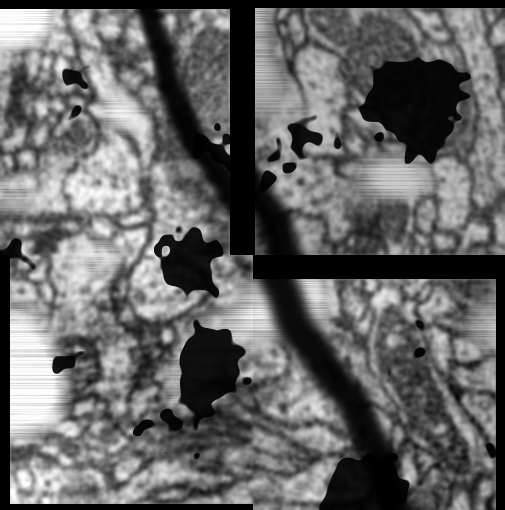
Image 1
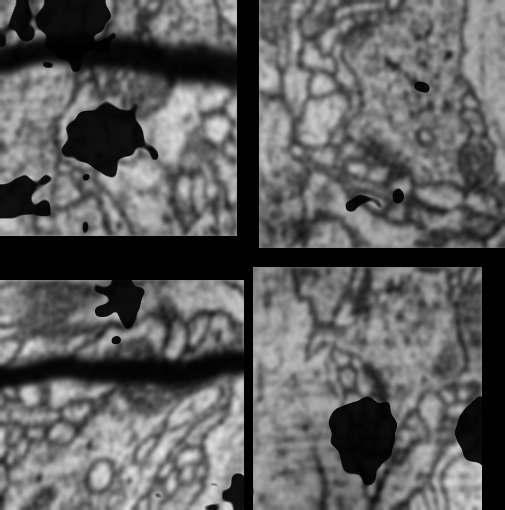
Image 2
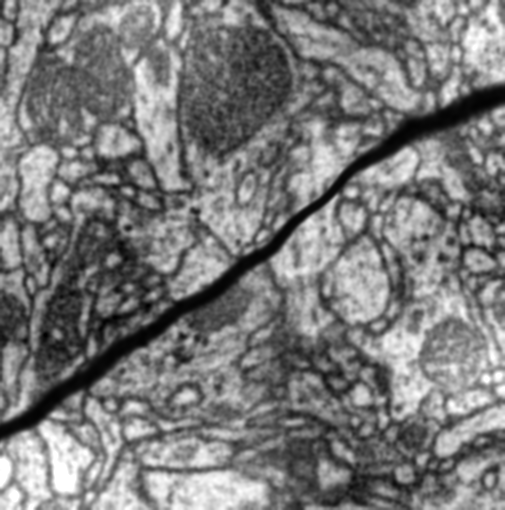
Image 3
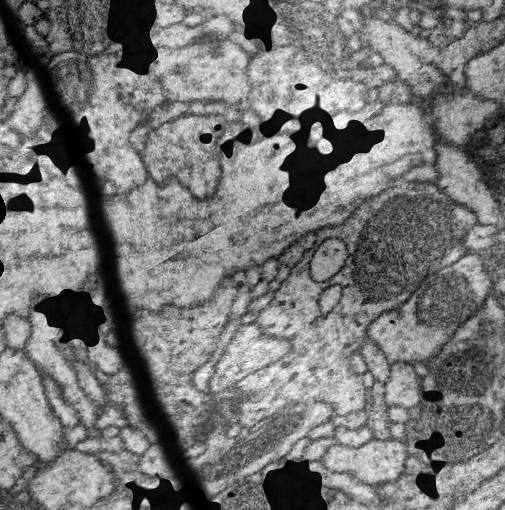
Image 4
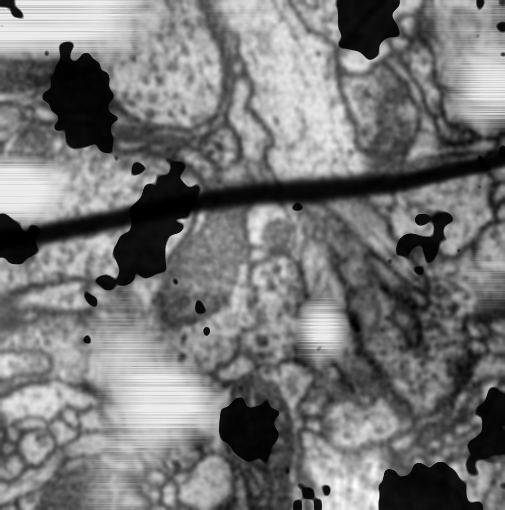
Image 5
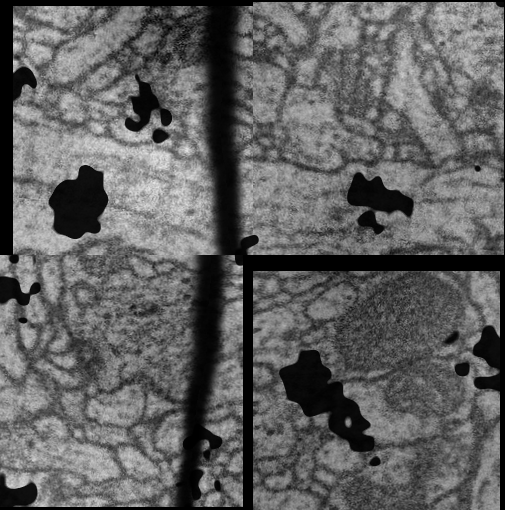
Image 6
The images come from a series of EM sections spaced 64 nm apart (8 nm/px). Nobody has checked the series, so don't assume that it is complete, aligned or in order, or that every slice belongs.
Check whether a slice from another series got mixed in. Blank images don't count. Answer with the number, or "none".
5

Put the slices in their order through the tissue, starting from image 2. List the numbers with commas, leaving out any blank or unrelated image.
2, 6, 4, 3, 1

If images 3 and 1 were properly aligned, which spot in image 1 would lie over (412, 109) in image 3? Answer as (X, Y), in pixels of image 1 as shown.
(105, 61)

